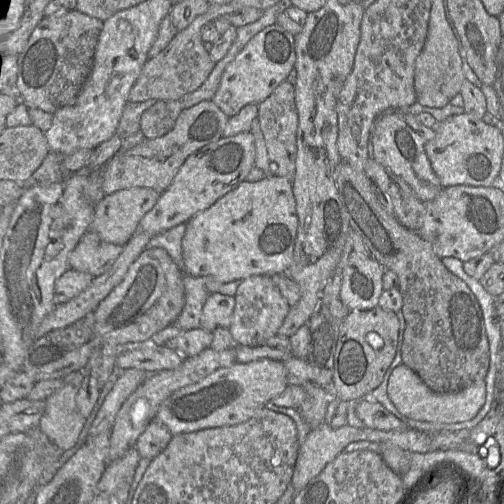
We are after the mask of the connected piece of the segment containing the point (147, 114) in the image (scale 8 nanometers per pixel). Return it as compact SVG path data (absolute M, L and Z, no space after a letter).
M179 100L157 101L142 114L140 132L146 140L164 136L172 130L181 111Z

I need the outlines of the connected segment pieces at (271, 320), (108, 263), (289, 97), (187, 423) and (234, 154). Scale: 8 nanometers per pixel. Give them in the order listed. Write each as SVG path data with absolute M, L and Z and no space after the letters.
M253 275L241 281L234 296L235 307L228 328L235 345L257 346L275 336L290 306L273 281L273 275Z
M88 229L69 255L69 265L96 278L112 267L122 251L123 246L107 243Z
M284 80L265 100L258 104L258 120L270 161L275 164L272 174L292 181L296 169L298 112L295 86Z
M268 358L248 363L235 362L175 391L162 403L154 421L165 425L172 435L232 426L252 418L287 386L287 370L283 362Z
M250 131L221 137L195 151L182 164L153 208L141 219L138 230L153 237L181 223L187 223L243 181L254 166L254 160L255 145Z

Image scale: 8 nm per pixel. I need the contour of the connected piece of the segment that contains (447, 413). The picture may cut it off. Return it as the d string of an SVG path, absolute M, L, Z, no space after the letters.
M404 364L398 365L388 380L387 394L398 411L413 420L459 423L473 419L485 402L485 380L473 383L471 386L455 393L437 393L432 391L422 379Z

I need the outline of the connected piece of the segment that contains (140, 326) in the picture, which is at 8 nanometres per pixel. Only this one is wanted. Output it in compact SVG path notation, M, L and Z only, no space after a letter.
M159 247L145 248L130 265L123 280L102 300L97 309L66 328L54 330L37 339L24 358L24 373L35 381L62 378L74 371L86 370L92 353L104 344L123 346L150 338L172 325L185 303L183 270Z

